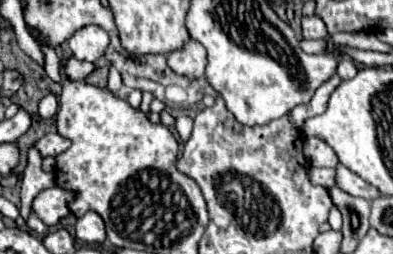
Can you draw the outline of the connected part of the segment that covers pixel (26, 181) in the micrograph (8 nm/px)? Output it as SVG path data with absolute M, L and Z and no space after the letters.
M32 145L27 155L27 164L21 176L21 205L20 215L28 221L34 197L40 191L53 187L56 183L54 173L46 173L41 169L42 158L37 149Z

